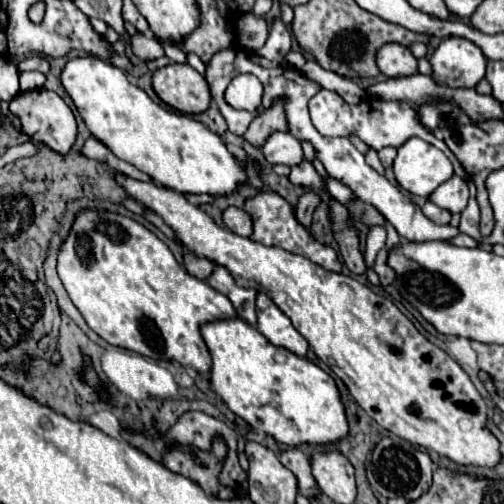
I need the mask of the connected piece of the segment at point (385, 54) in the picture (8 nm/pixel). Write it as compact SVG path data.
M384 44L376 54L376 62L380 72L388 78L402 78L418 72L418 60L410 48L402 44Z

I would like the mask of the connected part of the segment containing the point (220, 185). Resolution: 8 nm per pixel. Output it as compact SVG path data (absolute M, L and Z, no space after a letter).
M96 56L72 58L62 68L60 80L90 134L106 144L120 160L146 172L156 184L176 192L226 196L246 182L242 164L228 152L218 134L150 100L150 96L130 84L126 74L114 64Z

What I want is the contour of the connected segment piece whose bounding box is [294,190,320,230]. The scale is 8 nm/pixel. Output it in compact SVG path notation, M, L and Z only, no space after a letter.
M308 190L308 192L298 200L298 206L294 208L298 222L300 222L304 228L308 228L308 230L310 230L310 226L312 226L312 212L314 212L314 208L316 208L318 202L320 202L320 196L318 196L316 192Z

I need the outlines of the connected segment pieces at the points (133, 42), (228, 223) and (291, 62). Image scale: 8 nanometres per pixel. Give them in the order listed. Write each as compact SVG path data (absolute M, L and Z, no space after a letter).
M144 34L132 36L132 38L130 38L130 46L132 46L134 54L136 54L138 58L146 60L146 62L164 56L164 50L162 50L160 42L154 40L154 38L148 38L148 36L144 36Z
M236 206L226 208L222 214L222 222L230 232L234 232L238 236L250 236L252 234L252 220L242 208L236 208Z
M288 52L284 58L284 66L292 70L300 70L304 66L304 56L300 52Z

